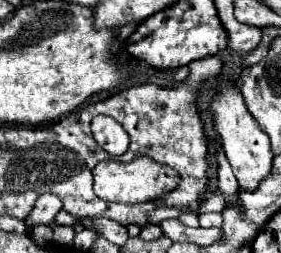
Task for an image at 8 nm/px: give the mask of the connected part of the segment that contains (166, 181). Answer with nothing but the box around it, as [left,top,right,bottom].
[92,157,180,203]

